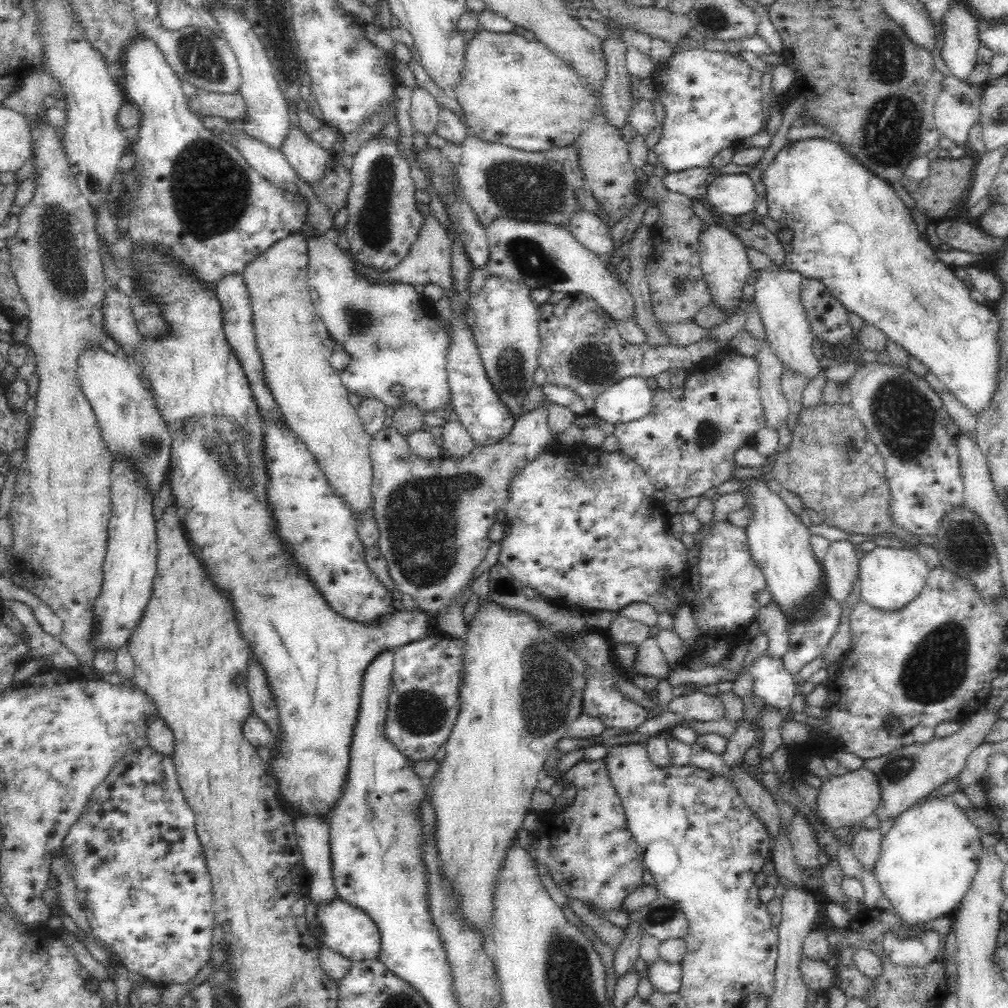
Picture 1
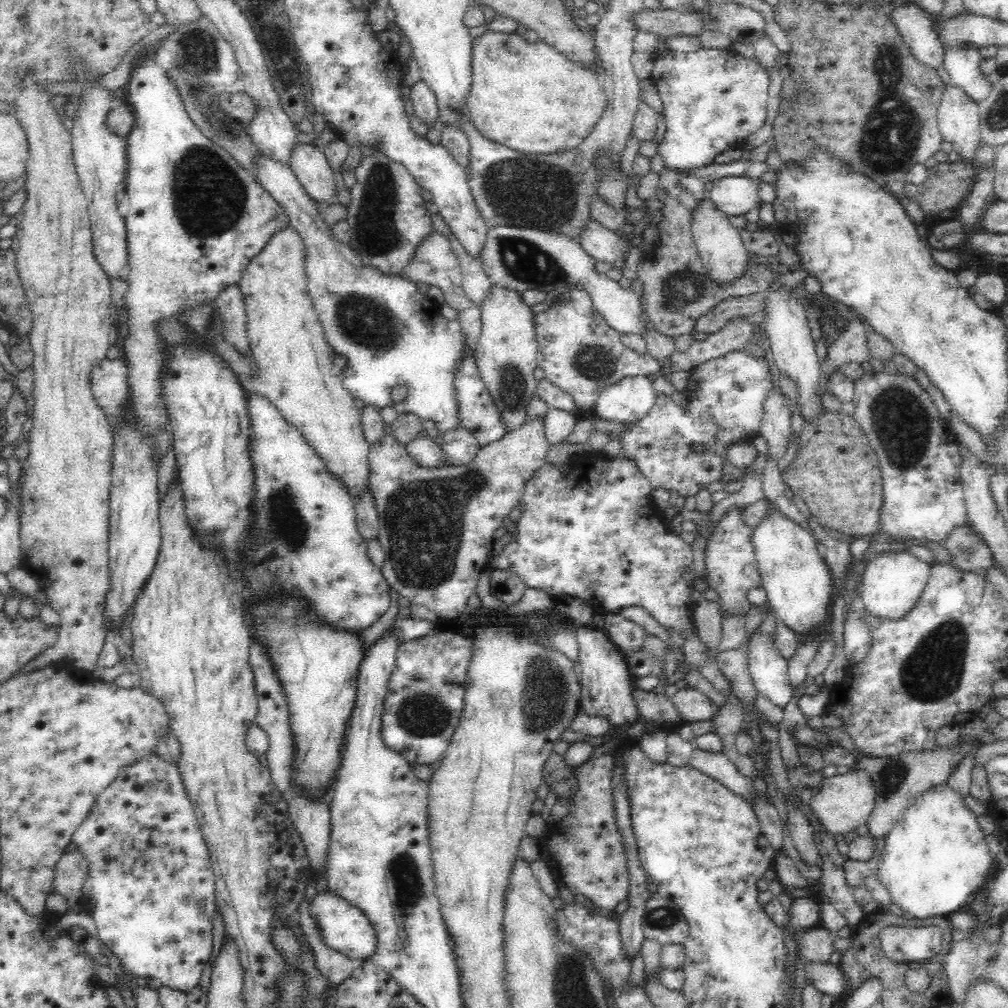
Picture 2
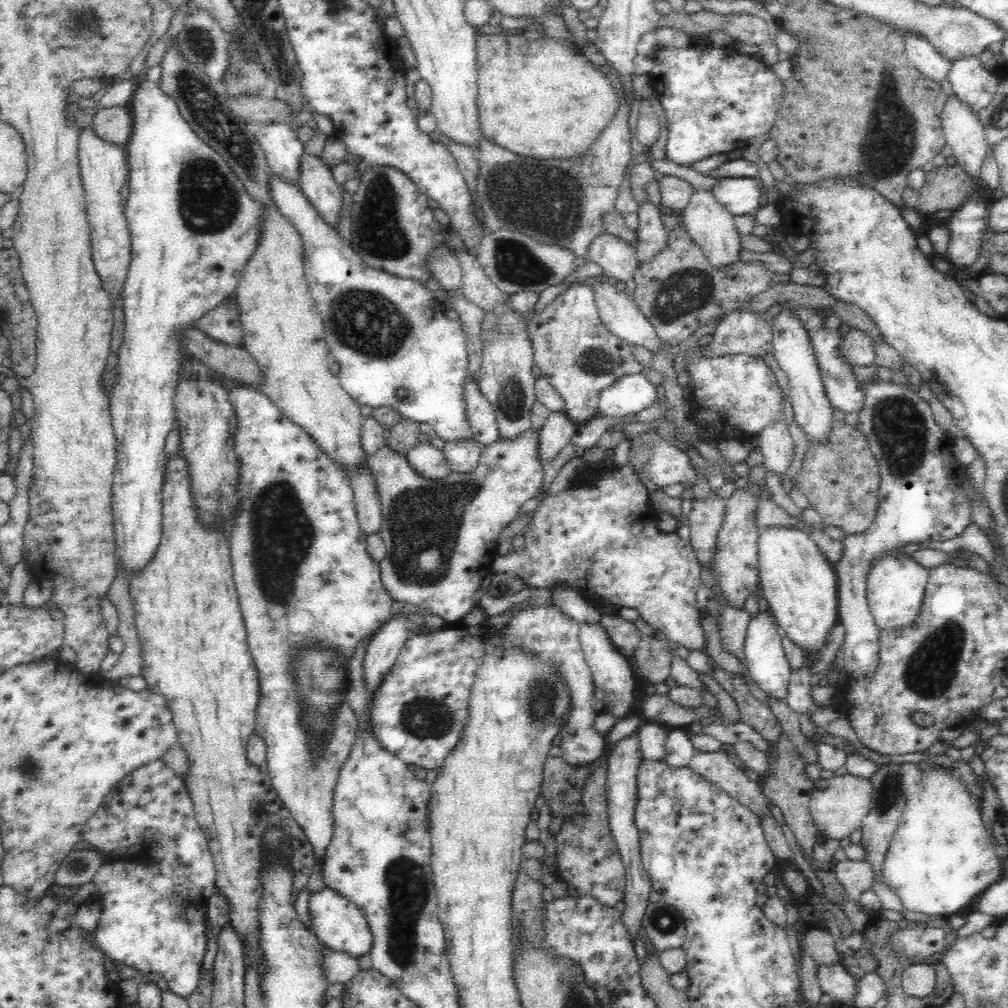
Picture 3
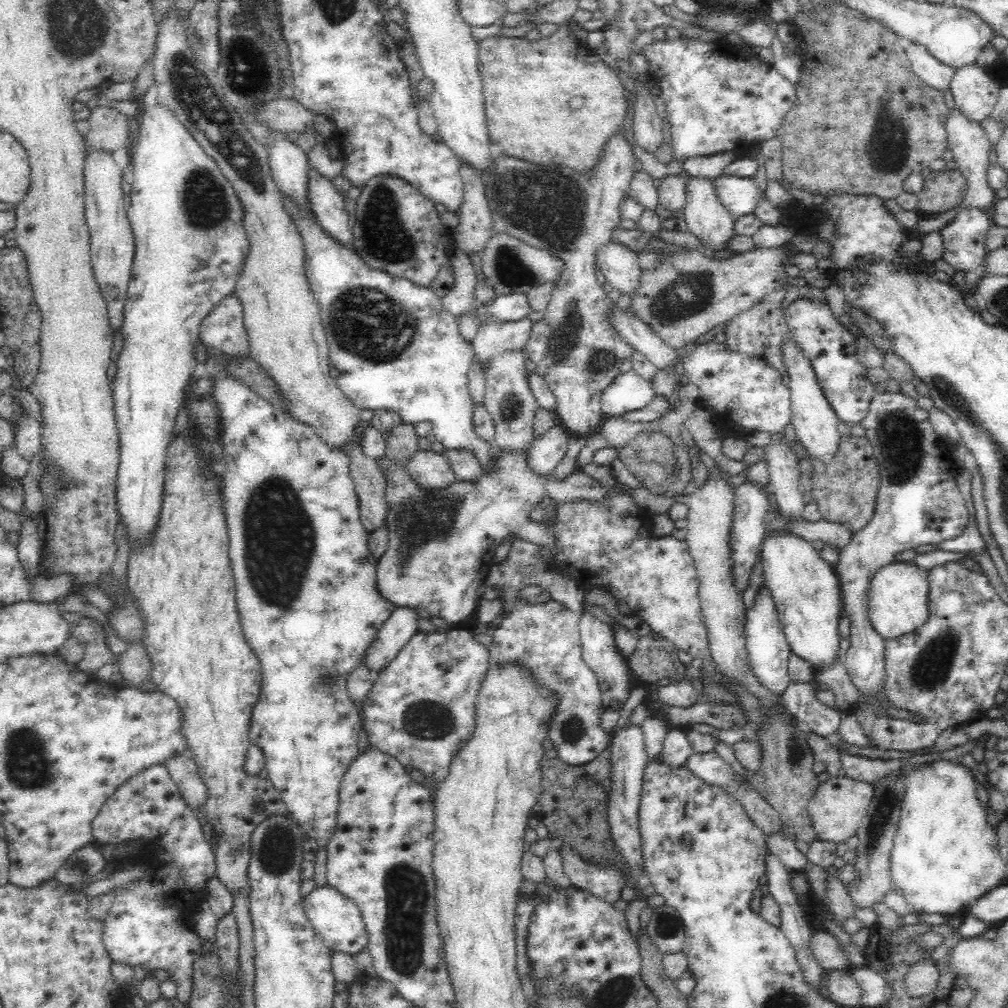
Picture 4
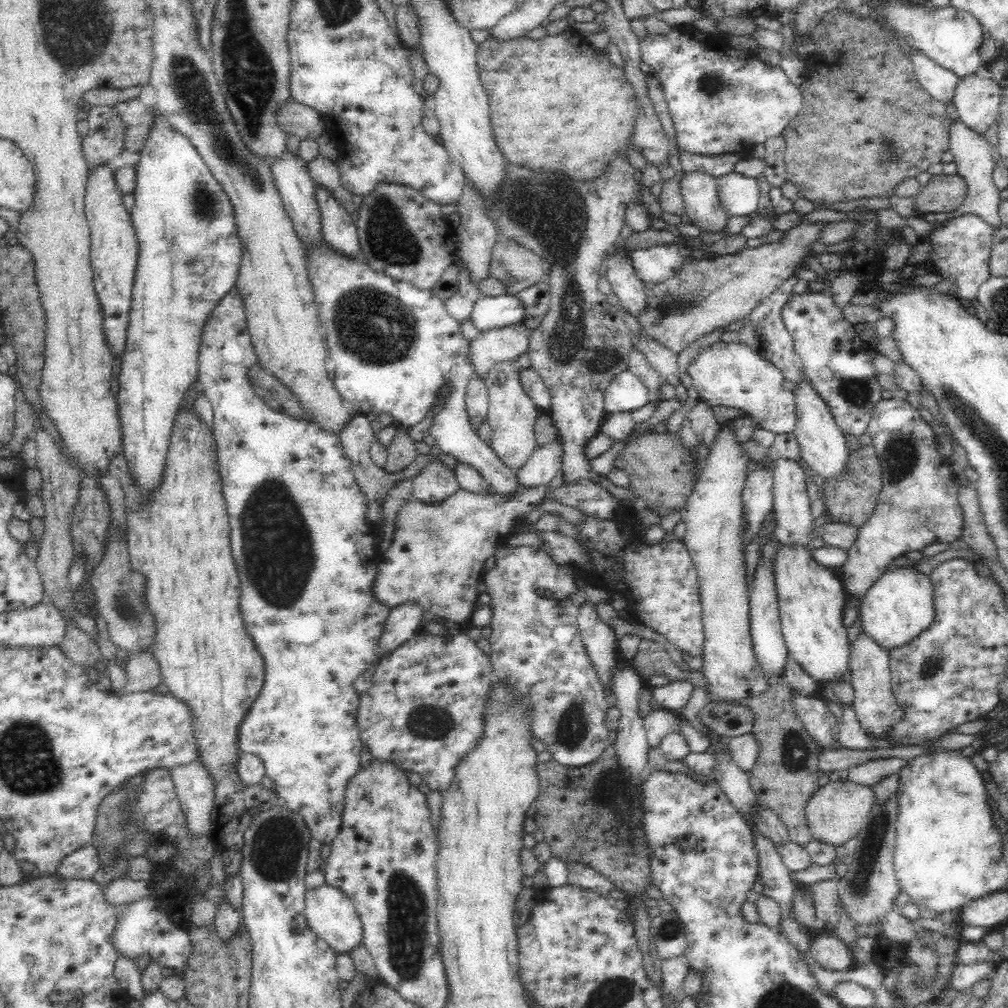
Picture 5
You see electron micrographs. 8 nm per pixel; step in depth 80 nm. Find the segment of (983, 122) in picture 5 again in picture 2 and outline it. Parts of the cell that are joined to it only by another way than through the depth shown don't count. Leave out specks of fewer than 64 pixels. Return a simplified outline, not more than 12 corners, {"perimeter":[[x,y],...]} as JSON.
{"perimeter":[[946,47],[944,69],[976,104],[996,76],[980,69],[976,47]]}

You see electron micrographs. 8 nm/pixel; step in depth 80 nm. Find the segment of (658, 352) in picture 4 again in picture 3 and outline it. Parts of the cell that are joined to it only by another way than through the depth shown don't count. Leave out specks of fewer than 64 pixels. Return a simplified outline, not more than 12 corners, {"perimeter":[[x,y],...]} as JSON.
{"perimeter":[[592,284],[606,329],[656,356],[662,340],[633,298]]}

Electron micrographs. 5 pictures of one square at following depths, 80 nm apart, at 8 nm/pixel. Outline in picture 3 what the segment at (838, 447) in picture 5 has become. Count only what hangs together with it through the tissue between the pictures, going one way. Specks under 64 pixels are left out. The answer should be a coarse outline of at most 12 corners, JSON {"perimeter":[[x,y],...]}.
{"perimeter":[[788,308],[771,323],[794,423],[825,443],[834,412],[809,337]]}

